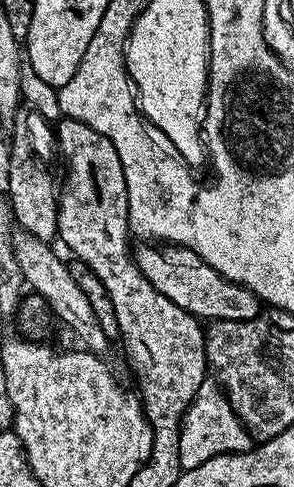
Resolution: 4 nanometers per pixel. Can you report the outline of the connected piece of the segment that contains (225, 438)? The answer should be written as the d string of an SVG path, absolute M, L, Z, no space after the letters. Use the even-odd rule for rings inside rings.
M207 380L195 392L191 404L181 421L179 432L179 464L182 471L199 468L199 464L207 464L215 456L224 454L242 454L253 449L255 439L249 429L239 420L235 408L227 400L227 396L216 381Z

